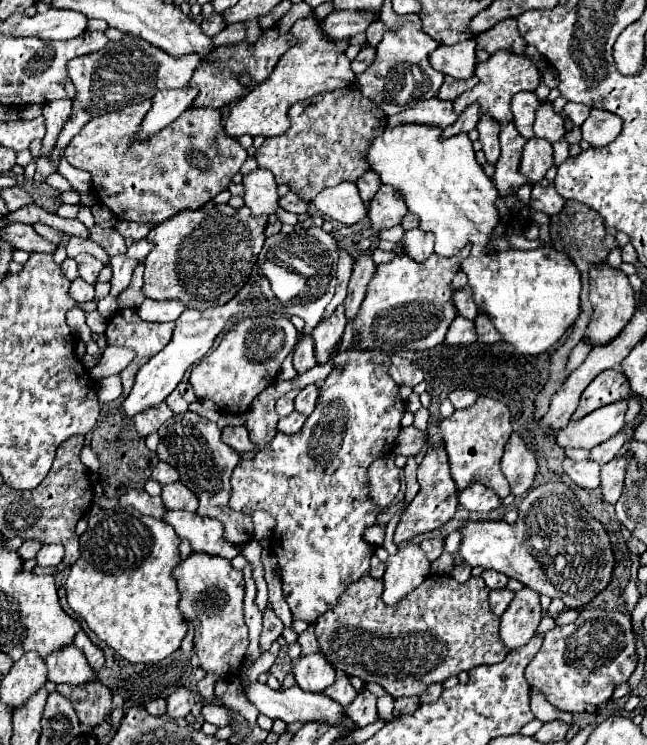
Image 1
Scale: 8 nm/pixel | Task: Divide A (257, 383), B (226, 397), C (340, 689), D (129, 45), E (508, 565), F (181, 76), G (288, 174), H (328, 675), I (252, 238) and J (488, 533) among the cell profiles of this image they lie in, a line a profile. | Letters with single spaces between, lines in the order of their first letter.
A B
C
D F
E J
G
H
I

